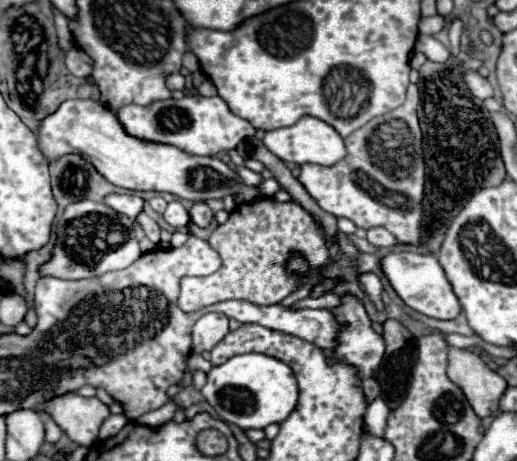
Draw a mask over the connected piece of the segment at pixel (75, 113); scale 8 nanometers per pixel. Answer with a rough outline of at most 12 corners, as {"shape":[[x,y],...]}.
{"shape":[[93,98],[41,122],[111,184],[193,202],[263,198],[219,158],[129,136]]}

